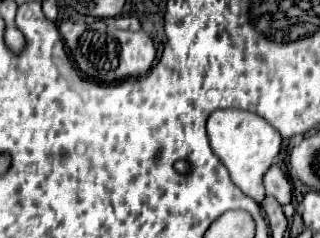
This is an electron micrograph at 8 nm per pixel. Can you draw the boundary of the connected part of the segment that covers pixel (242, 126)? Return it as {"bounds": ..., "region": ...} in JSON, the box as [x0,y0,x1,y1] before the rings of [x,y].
{"bounds":[208,109,282,203],"region":[[[228,109],[226,113],[214,111],[210,115],[208,137],[210,137],[212,151],[218,155],[218,159],[228,169],[230,179],[242,189],[244,195],[248,195],[256,203],[262,203],[266,195],[262,179],[282,149],[280,133],[270,123],[266,123],[266,119],[254,113],[246,113],[240,109]]]}

